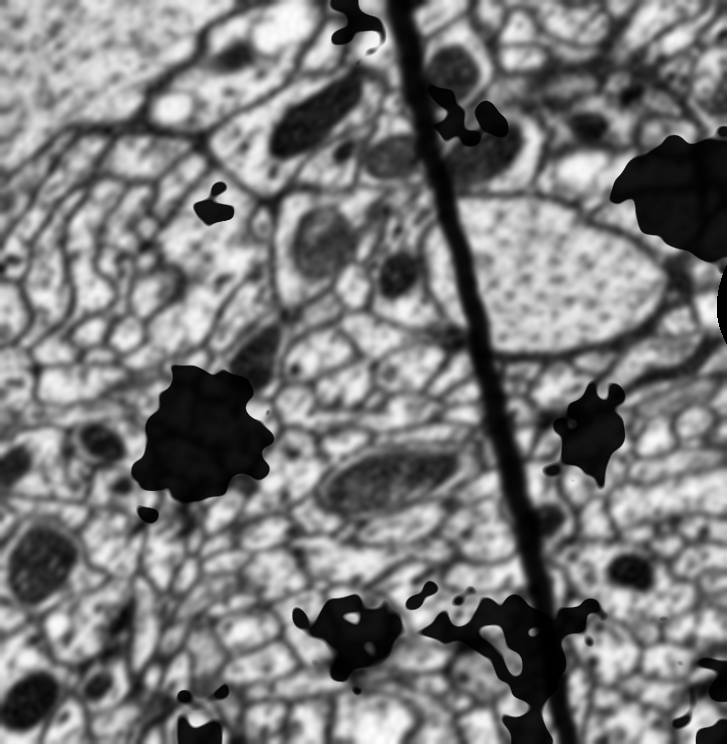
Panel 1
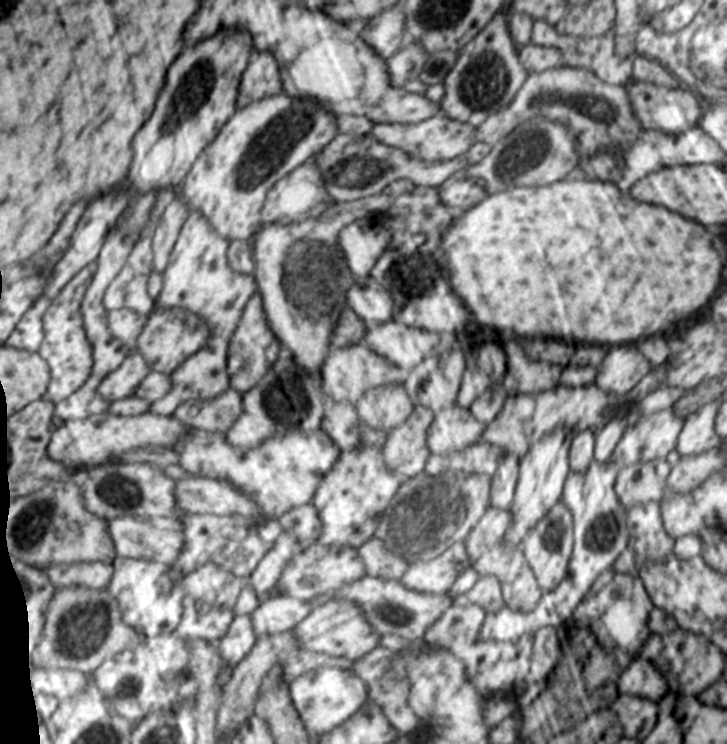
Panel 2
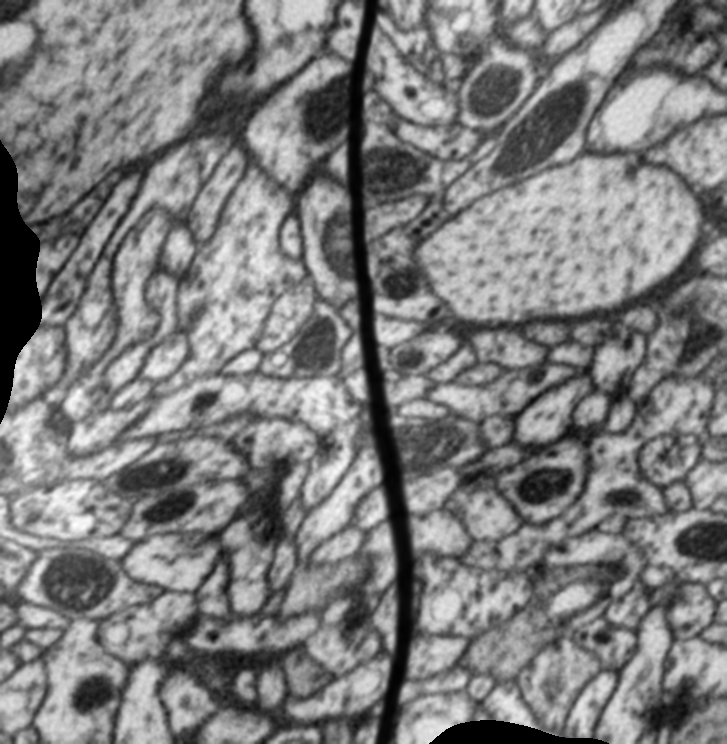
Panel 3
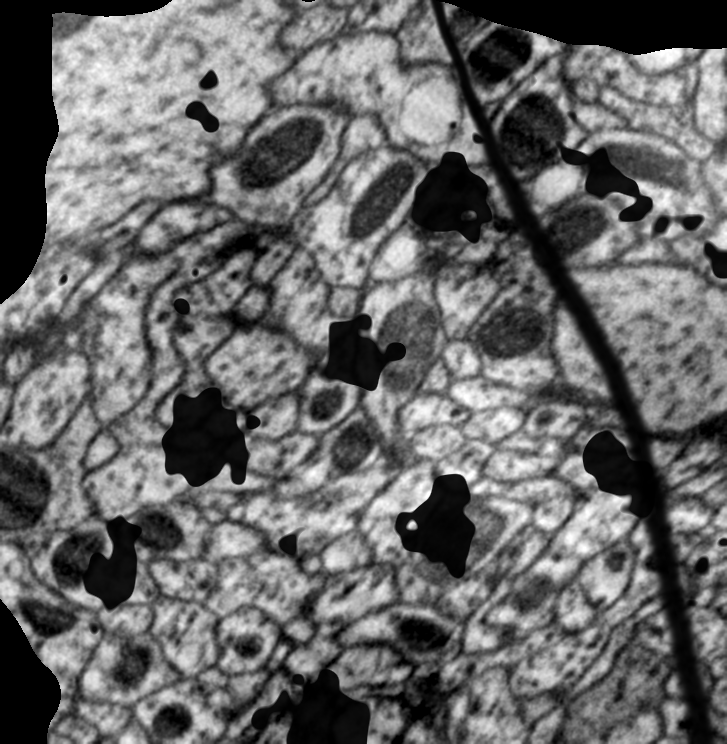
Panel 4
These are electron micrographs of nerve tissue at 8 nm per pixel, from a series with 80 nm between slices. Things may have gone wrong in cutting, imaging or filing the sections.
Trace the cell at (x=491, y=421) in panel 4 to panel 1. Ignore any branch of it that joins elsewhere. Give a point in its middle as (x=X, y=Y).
(x=407, y=371)

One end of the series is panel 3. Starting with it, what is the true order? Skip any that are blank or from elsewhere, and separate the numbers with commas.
3, 1, 2, 4

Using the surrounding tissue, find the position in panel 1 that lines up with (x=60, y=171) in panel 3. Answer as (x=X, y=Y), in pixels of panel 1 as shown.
(x=15, y=120)

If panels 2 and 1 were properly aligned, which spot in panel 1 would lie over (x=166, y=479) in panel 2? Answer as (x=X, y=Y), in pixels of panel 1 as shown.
(x=139, y=436)

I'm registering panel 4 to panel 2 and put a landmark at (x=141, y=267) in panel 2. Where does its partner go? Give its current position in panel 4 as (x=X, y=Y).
(x=230, y=284)

